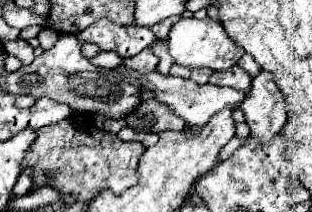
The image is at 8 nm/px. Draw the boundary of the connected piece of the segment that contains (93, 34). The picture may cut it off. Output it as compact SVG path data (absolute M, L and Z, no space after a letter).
M100 18L80 34L76 34L82 42L92 42L100 50L112 50L122 58L132 58L138 54L142 48L152 44L156 38L150 28L138 28L138 26L128 26L122 28L108 18Z

